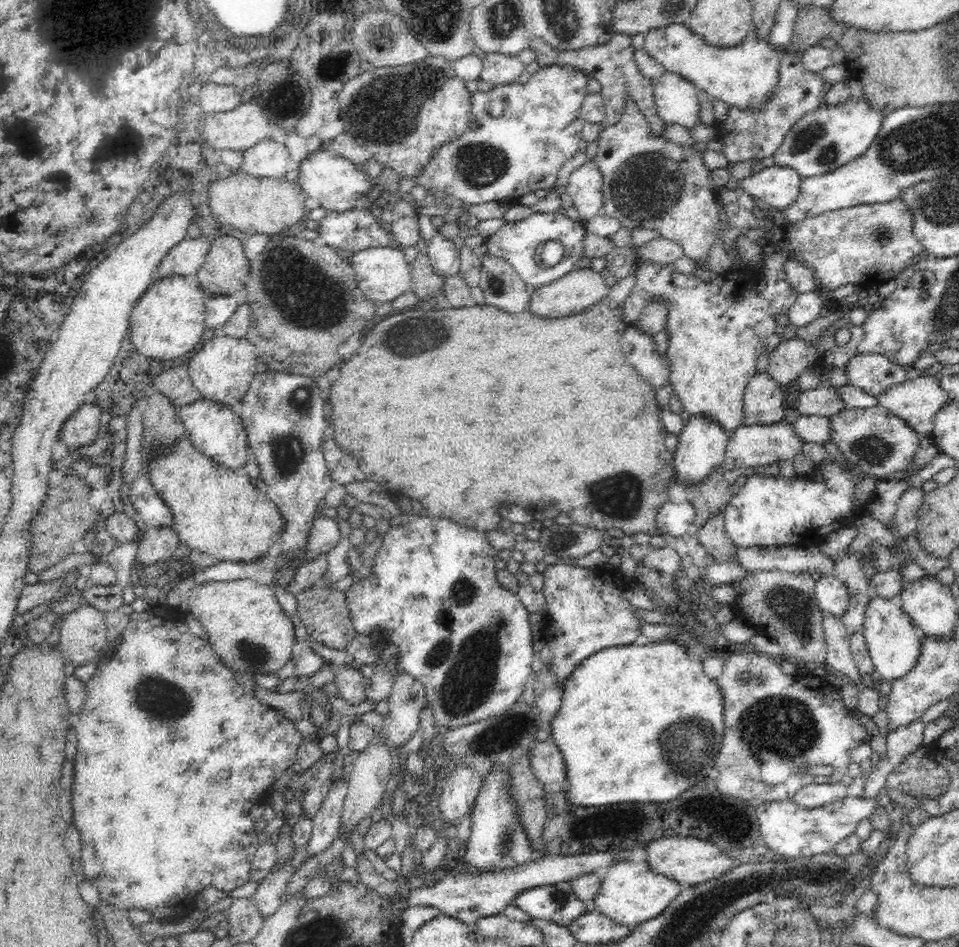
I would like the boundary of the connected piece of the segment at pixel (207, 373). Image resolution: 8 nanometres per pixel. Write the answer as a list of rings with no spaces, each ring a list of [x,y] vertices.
[[[215,334],[204,343],[198,352],[190,357],[189,375],[200,396],[234,408],[249,389],[249,384],[256,374],[256,349],[246,337],[228,337]]]

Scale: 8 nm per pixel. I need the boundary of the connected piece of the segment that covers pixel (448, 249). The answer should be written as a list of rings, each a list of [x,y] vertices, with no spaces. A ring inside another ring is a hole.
[[[438,230],[427,244],[428,257],[430,263],[440,276],[444,278],[455,275],[460,268],[459,249],[456,248],[452,240],[444,237]]]

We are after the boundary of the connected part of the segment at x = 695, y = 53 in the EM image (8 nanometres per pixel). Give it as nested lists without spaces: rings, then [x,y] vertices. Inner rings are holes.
[[[668,24],[646,32],[643,50],[664,67],[665,73],[681,75],[696,89],[706,91],[711,100],[722,100],[738,109],[757,109],[765,105],[780,76],[782,51],[772,47],[750,35],[738,46],[719,48],[694,35],[685,24]]]

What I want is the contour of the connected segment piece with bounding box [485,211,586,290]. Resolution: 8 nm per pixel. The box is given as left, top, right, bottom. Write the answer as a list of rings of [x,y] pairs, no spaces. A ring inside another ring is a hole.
[[[533,212],[524,220],[507,222],[495,234],[486,238],[486,251],[490,256],[497,256],[511,264],[514,272],[532,289],[535,290],[550,284],[554,280],[566,276],[571,270],[577,268],[576,262],[584,256],[583,238],[586,234],[586,227],[581,221],[574,221],[566,214],[556,212]],[[555,240],[564,247],[564,258],[554,266],[542,267],[534,260],[536,246],[540,243]]]

